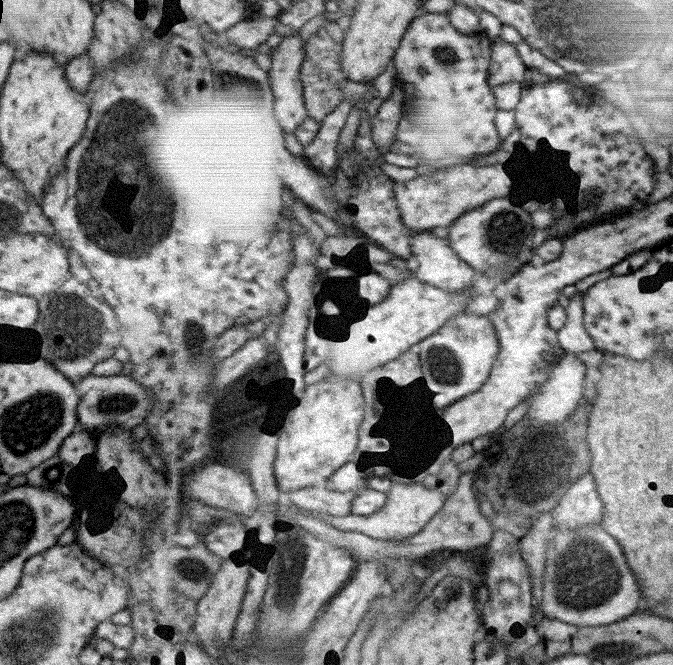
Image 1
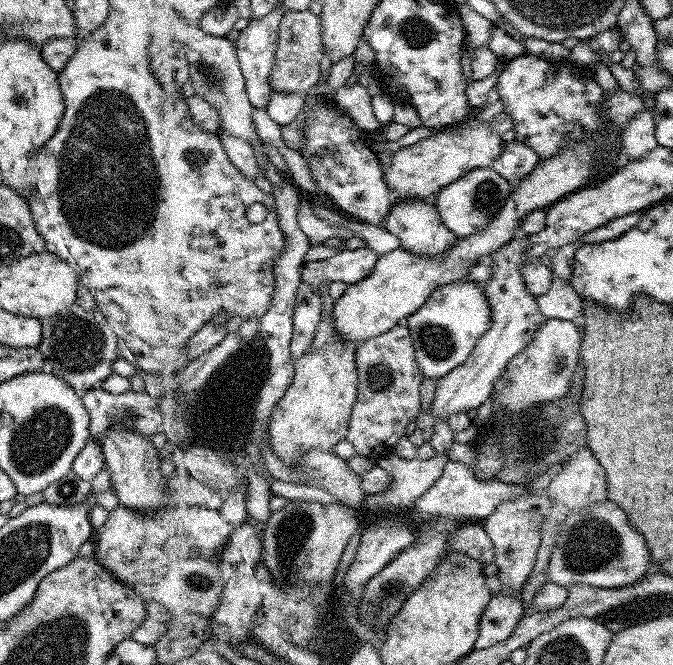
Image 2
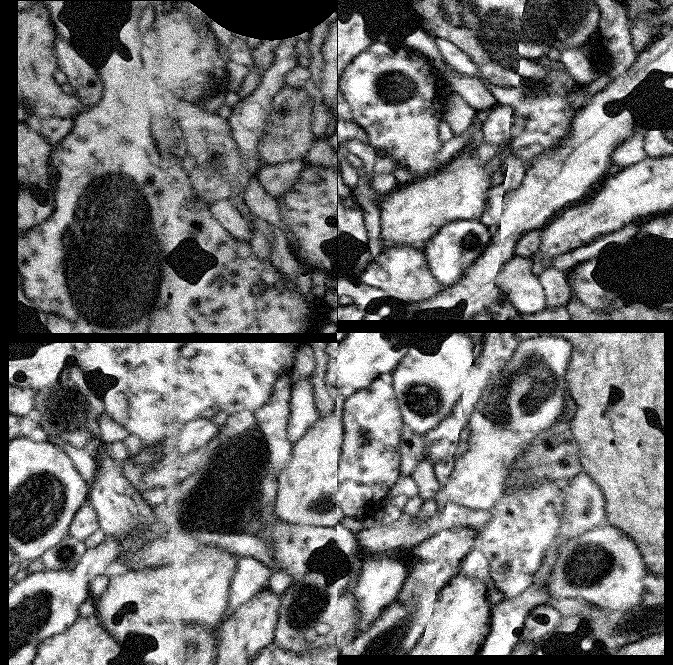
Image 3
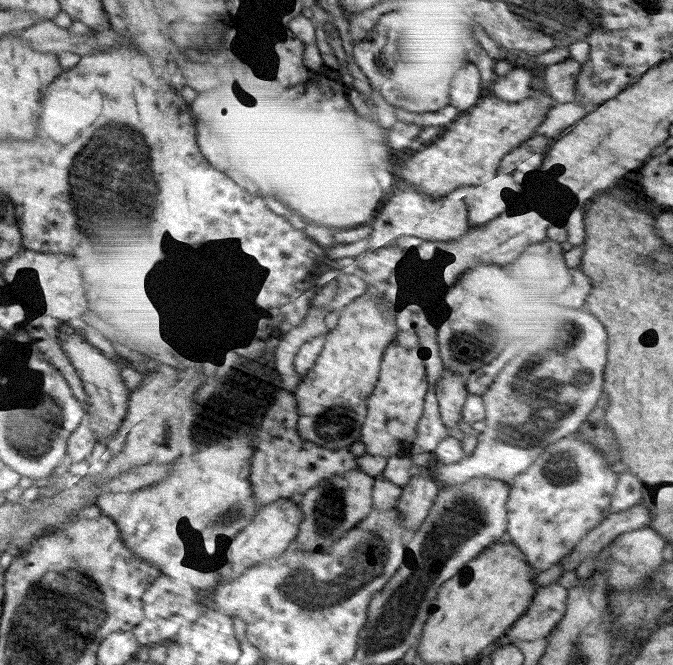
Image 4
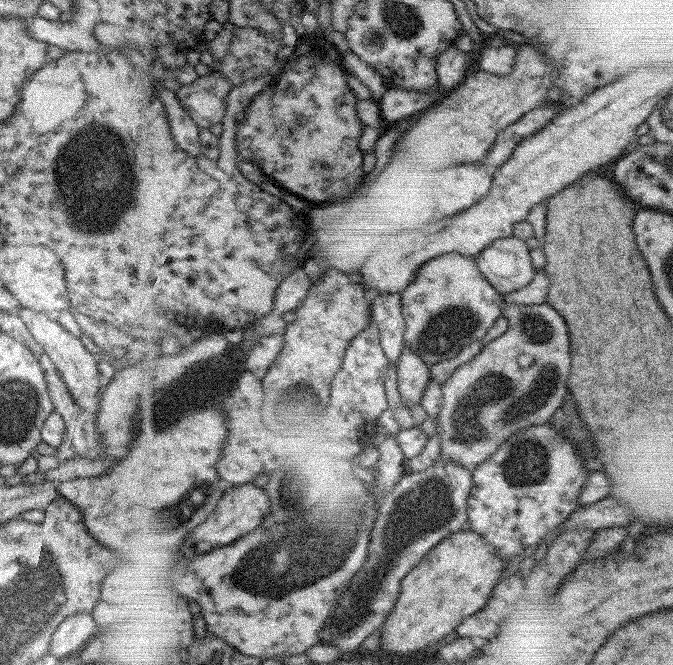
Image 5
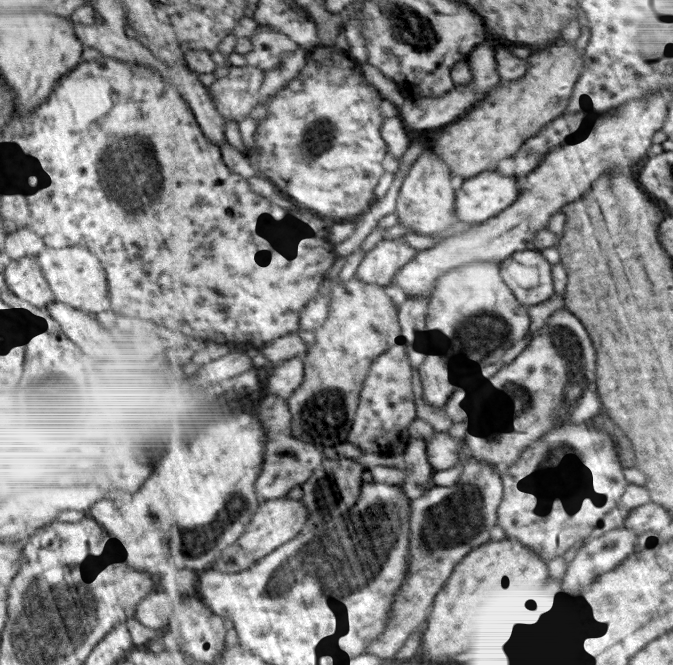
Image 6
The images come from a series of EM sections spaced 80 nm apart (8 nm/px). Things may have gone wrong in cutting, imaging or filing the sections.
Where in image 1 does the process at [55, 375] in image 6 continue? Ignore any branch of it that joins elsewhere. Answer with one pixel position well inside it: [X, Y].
[38, 410]

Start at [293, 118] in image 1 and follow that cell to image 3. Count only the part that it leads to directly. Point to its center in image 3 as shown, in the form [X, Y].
[249, 120]

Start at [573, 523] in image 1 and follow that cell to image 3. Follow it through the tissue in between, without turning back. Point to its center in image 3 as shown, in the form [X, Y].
[585, 504]

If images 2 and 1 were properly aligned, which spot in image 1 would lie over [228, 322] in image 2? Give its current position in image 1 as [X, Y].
[239, 337]

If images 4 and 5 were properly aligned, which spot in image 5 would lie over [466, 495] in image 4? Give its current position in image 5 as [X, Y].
[426, 489]

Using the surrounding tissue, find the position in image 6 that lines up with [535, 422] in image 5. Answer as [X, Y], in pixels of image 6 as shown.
[563, 433]

